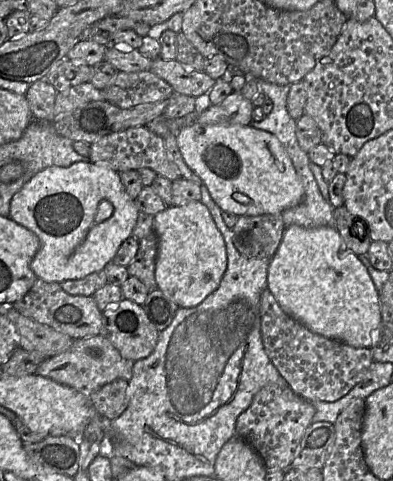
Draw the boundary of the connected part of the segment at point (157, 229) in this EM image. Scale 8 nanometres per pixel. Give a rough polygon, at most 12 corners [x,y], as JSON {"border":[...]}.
{"border":[[200,201],[154,215],[157,287],[198,306],[227,268]]}

